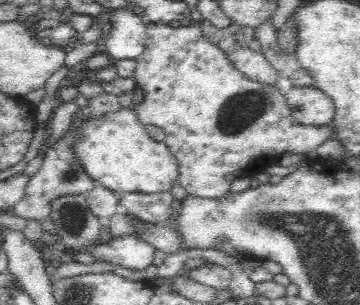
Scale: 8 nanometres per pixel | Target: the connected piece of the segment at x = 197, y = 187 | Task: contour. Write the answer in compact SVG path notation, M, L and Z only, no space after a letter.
M149 23L146 47L135 61L132 79L144 96L144 100L137 105L137 117L145 126L163 129L163 141L177 162L177 181L191 196L225 196L230 191L229 184L235 178L256 176L258 172L277 163L283 153L312 155L315 148L335 137L329 125L312 127L295 121L284 93L277 87L249 80L239 72L227 55L203 35L201 23L191 23L189 26Z

